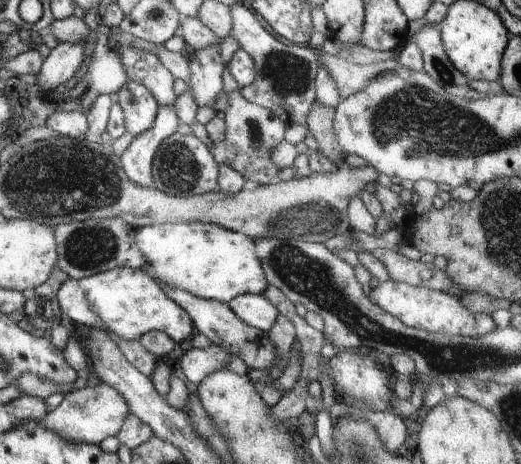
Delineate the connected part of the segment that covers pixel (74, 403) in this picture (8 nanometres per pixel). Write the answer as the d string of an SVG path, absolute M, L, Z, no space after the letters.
M98 383L95 387L86 386L69 392L54 411L41 422L44 427L56 431L68 443L100 444L107 437L116 436L130 415L130 407L126 399L116 389L106 383Z

